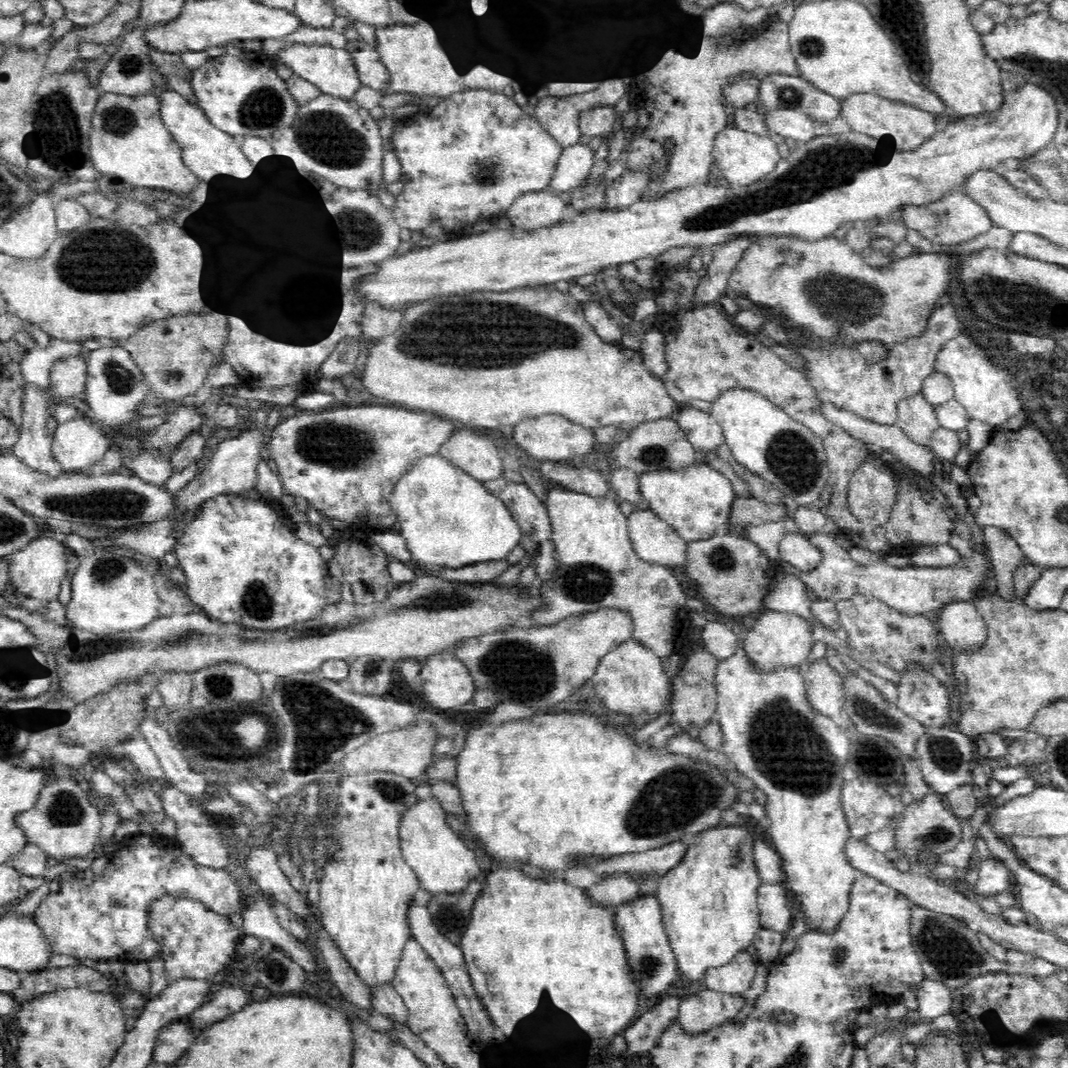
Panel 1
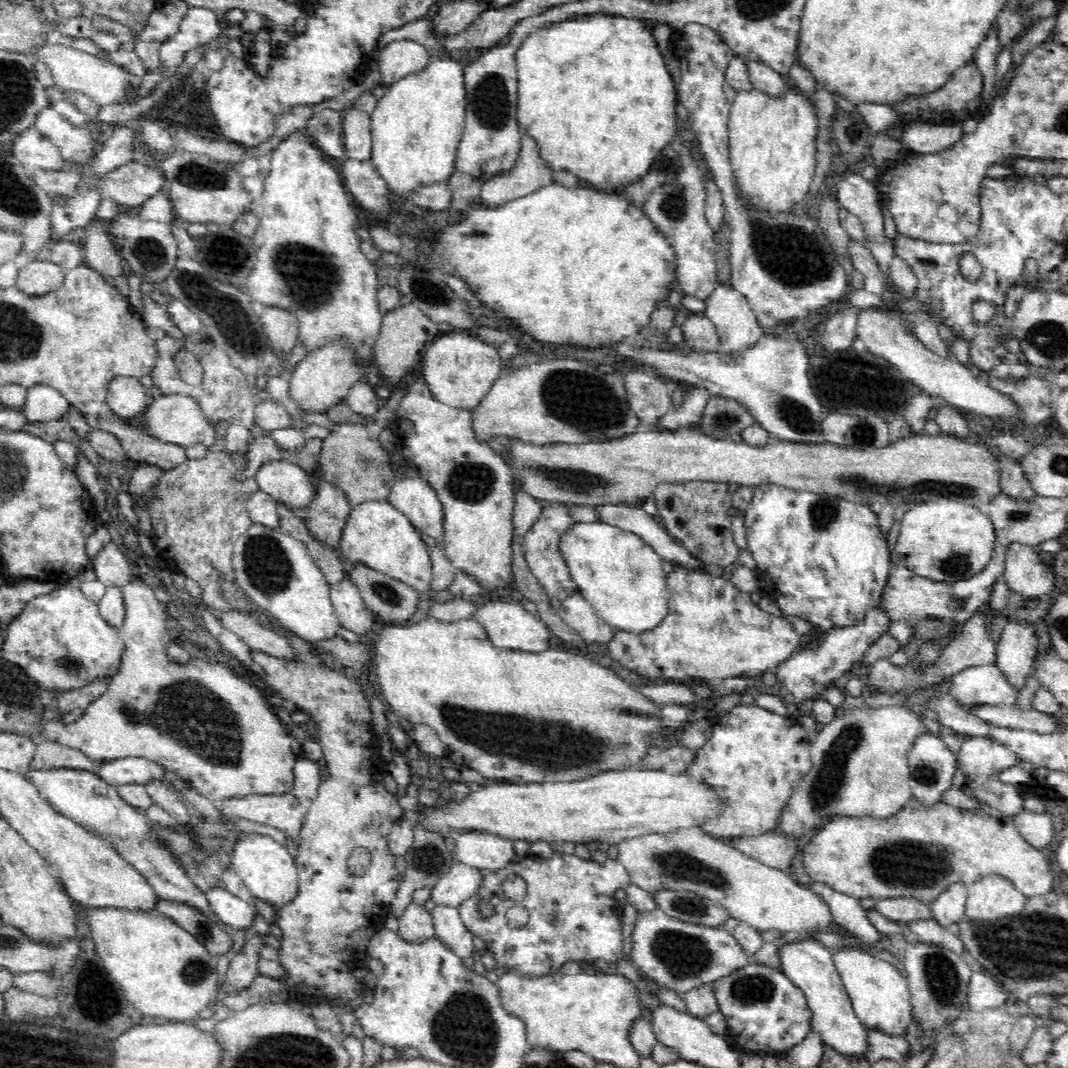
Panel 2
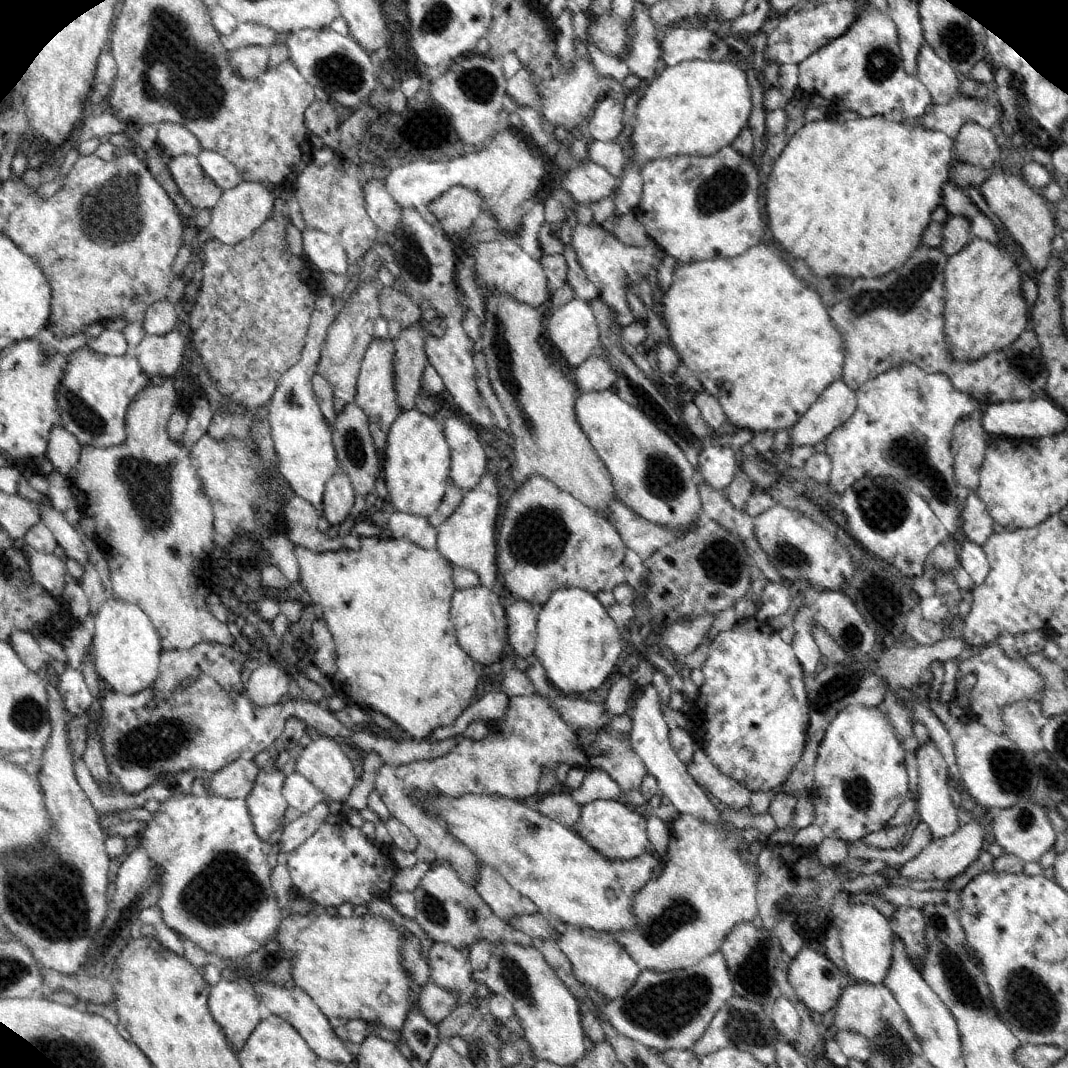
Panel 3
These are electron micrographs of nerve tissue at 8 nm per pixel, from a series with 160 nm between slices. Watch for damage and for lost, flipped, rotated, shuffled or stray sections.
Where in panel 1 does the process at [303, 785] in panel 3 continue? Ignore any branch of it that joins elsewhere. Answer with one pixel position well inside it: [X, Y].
[577, 161]

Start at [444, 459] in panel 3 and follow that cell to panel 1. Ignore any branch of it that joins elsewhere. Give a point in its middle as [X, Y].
[696, 499]

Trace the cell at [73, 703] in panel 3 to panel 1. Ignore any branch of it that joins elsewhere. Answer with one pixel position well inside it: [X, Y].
[794, 123]

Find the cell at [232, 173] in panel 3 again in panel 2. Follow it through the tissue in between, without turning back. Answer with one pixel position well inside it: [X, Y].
[41, 402]

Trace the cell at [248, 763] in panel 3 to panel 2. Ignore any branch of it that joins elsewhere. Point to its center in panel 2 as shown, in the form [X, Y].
[414, 924]

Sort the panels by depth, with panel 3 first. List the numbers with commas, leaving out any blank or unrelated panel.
3, 2, 1

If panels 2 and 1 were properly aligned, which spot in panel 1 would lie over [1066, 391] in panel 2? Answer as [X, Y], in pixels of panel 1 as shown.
[28, 754]

